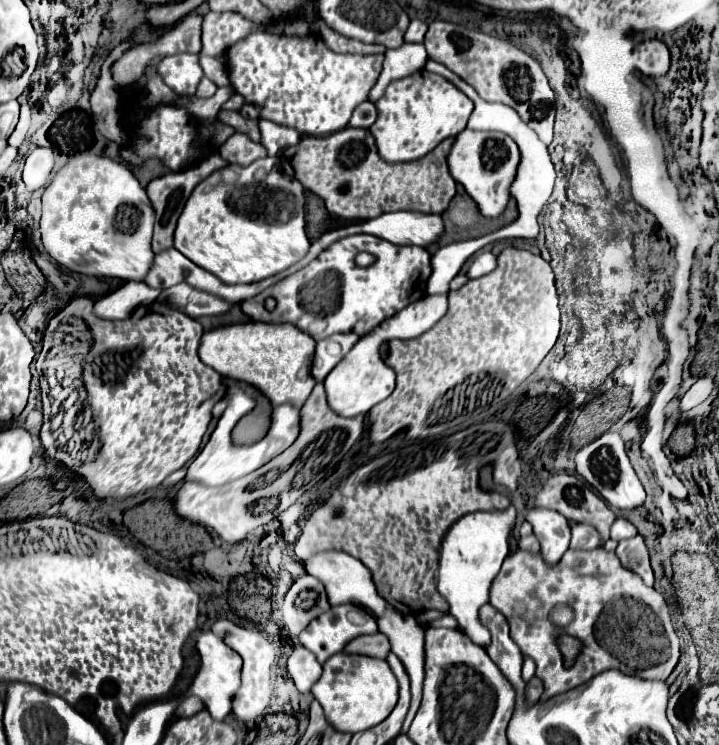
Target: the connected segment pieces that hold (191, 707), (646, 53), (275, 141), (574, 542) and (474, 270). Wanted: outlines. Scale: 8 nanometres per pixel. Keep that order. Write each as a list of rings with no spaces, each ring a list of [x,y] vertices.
[[[191,696],[191,698],[185,698],[185,700],[179,704],[175,716],[177,716],[177,718],[179,718],[179,716],[193,716],[193,714],[197,714],[199,710],[203,710],[203,702],[201,702],[199,698]]]
[[[647,40],[637,46],[637,70],[645,76],[663,76],[669,70],[669,50],[661,40]]]
[[[259,118],[257,122],[259,122],[259,130],[261,130],[261,142],[271,156],[275,156],[277,152],[281,152],[289,146],[295,146],[301,140],[299,132],[295,132],[293,128],[287,128],[283,124],[275,124],[275,122],[269,122],[263,118]]]
[[[571,524],[571,548],[573,550],[593,550],[601,546],[601,536],[589,524]]]
[[[479,252],[479,254],[473,258],[473,262],[471,262],[469,270],[467,270],[467,278],[485,276],[485,274],[489,274],[495,266],[497,266],[497,258],[495,258],[491,252]]]

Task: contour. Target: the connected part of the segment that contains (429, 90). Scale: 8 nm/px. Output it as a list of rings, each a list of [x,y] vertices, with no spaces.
[[[421,70],[405,80],[395,80],[377,102],[377,122],[371,126],[379,154],[387,162],[411,162],[431,152],[441,140],[457,136],[473,112],[471,100],[451,82],[437,74]]]

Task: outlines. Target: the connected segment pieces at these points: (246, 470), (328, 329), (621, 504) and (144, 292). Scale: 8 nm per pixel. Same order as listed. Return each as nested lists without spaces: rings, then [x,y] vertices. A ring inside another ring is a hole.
[[[293,404],[275,406],[269,434],[263,440],[259,440],[251,446],[235,446],[231,442],[231,432],[227,432],[227,436],[213,436],[211,434],[207,444],[199,452],[199,456],[189,464],[185,480],[197,480],[197,482],[207,484],[207,486],[219,486],[219,484],[229,484],[231,480],[237,480],[241,476],[251,474],[253,470],[261,468],[265,462],[279,456],[283,450],[287,450],[297,440],[297,436],[299,436],[299,416],[301,416],[299,408],[295,408]]]
[[[355,234],[325,248],[319,258],[309,262],[295,274],[279,280],[259,296],[241,302],[241,312],[253,322],[293,324],[311,334],[315,340],[331,334],[355,332],[359,336],[371,332],[385,318],[391,318],[407,304],[425,296],[425,284],[431,276],[431,256],[425,248],[399,248],[371,234]],[[359,252],[371,252],[377,260],[367,268],[355,264]],[[275,298],[275,310],[265,308],[265,300]]]
[[[605,432],[601,438],[593,440],[585,448],[581,448],[575,456],[577,472],[605,498],[605,502],[613,508],[619,510],[633,510],[643,506],[645,502],[645,490],[643,484],[639,482],[627,454],[625,454],[625,444],[617,432]]]
[[[127,282],[119,290],[99,298],[93,312],[105,320],[125,320],[137,306],[153,302],[159,294],[161,290],[153,290],[143,282]]]

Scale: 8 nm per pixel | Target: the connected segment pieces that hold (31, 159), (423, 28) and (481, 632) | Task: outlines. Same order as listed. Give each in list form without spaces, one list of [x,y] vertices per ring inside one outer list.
[[[33,148],[23,166],[23,182],[33,192],[47,184],[53,170],[53,150],[51,148]]]
[[[411,20],[405,32],[405,42],[423,42],[425,32],[427,32],[427,24],[423,20]]]
[[[509,506],[501,512],[473,512],[455,522],[443,538],[439,582],[437,588],[449,604],[449,614],[457,620],[459,628],[469,634],[479,646],[491,644],[487,626],[479,620],[479,608],[489,602],[489,588],[493,578],[509,554],[509,532],[515,526],[515,508]]]

